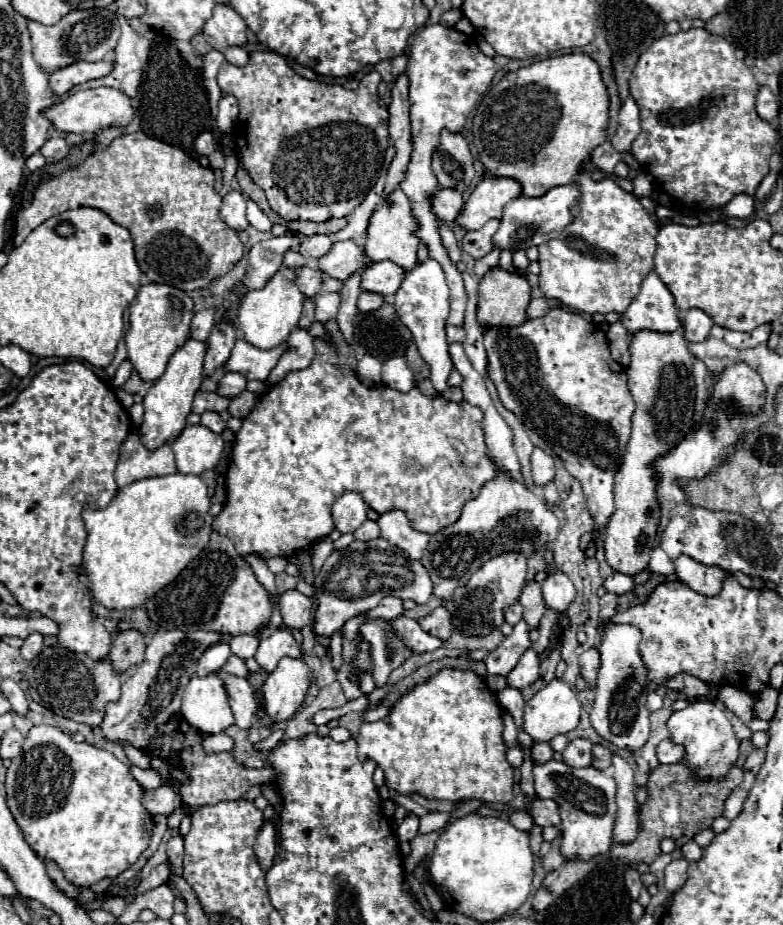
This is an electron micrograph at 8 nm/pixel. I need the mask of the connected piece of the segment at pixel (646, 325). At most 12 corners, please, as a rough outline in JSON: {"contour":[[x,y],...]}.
{"contour":[[655,271],[621,315],[629,335],[673,333],[683,321]]}

